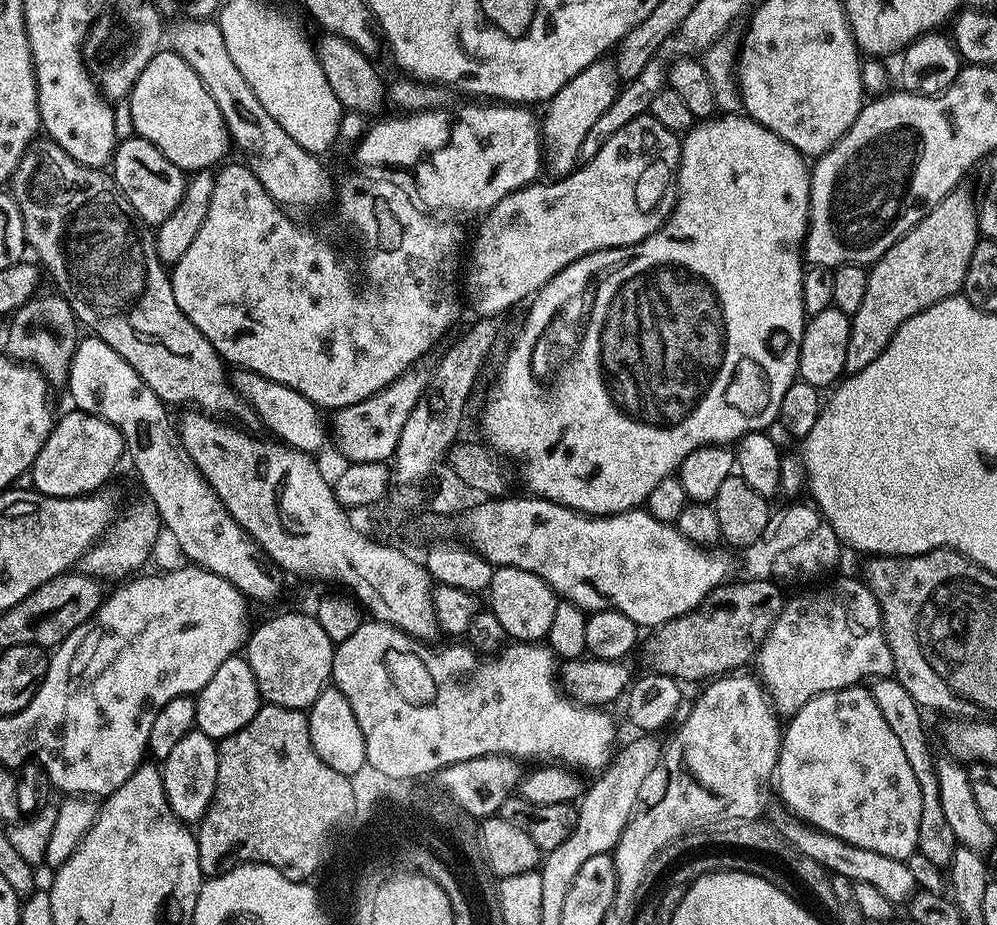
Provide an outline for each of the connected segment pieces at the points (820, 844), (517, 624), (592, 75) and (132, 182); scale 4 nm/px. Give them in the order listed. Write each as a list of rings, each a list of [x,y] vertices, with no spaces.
[[[791,823],[783,825],[782,828],[788,843],[802,850],[802,854],[814,858],[814,862],[827,868],[829,873],[836,875],[837,872],[838,875],[845,876],[848,882],[869,883],[894,906],[900,906],[904,899],[907,901],[917,891],[916,876],[907,868],[909,865],[905,861],[895,860],[886,854],[878,854],[874,850],[855,848],[853,844],[847,844],[844,840],[827,835],[825,832],[817,832],[815,828],[805,826],[803,823]]]
[[[496,568],[492,573],[492,581],[486,589],[487,596],[489,602],[492,603],[492,612],[496,615],[495,623],[504,631],[505,637],[511,638],[516,642],[540,642],[547,637],[550,624],[554,619],[558,597],[552,591],[550,585],[542,578],[517,568]]]
[[[601,58],[590,66],[586,66],[558,94],[547,101],[548,108],[542,115],[542,140],[546,147],[546,162],[556,171],[557,177],[563,178],[577,167],[581,159],[580,151],[592,132],[592,127],[599,125],[604,119],[606,110],[616,101],[620,93],[622,81],[616,73],[616,65],[611,59]]]
[[[133,134],[117,143],[115,153],[110,161],[110,172],[133,213],[146,223],[159,226],[173,214],[174,208],[183,198],[186,185],[185,173],[162,150],[158,150],[149,140]]]

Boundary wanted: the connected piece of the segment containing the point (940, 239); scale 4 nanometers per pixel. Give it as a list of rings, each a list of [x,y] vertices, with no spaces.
[[[959,191],[951,192],[938,206],[931,208],[916,225],[904,235],[886,254],[871,265],[866,282],[866,298],[862,298],[862,306],[851,316],[852,329],[850,342],[846,342],[846,366],[844,376],[849,377],[866,370],[882,350],[894,338],[894,334],[914,314],[942,302],[946,298],[957,295],[964,287],[966,270],[970,266],[970,258],[974,254],[981,235],[978,223],[978,212],[968,200],[960,200]]]

